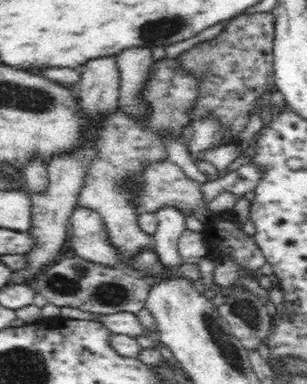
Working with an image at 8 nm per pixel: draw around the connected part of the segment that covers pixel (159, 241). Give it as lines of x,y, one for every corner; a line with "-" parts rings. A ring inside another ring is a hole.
161,207
161,210
155,211
153,215
157,218
158,226
153,230
152,249
157,254
158,262
162,267
171,267
177,269
187,260
180,255
178,241
180,235
187,229
185,227
185,217
181,210
173,207

